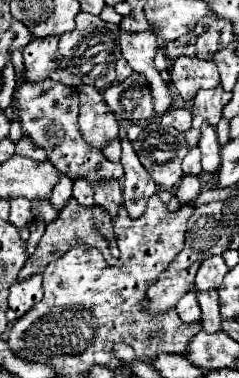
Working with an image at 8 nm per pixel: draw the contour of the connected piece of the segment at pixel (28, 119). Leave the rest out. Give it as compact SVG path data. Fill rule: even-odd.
M46 78L44 82L24 82L16 90L18 110L20 110L20 124L22 132L30 136L38 146L42 146L48 154L48 160L68 178L86 178L90 184L102 178L122 178L124 170L120 164L112 164L100 150L88 148L78 134L78 92L72 86L64 86Z

